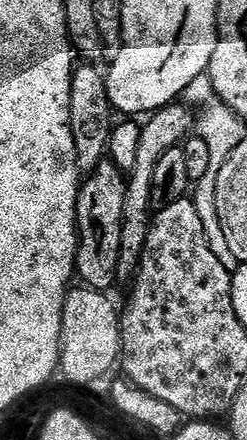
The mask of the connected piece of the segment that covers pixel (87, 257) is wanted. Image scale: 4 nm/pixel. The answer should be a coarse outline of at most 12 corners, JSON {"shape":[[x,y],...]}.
{"shape":[[109,158],[78,193],[87,288],[119,283],[127,177]]}

